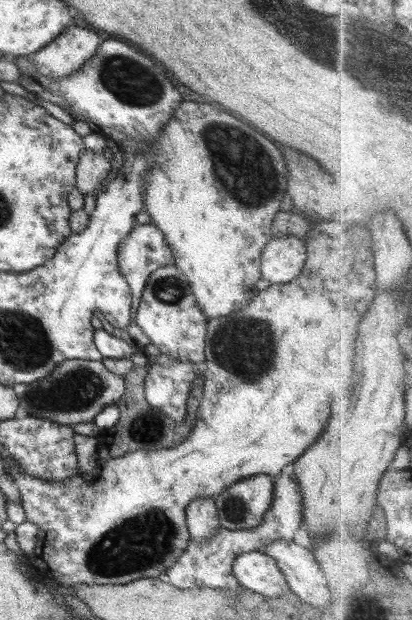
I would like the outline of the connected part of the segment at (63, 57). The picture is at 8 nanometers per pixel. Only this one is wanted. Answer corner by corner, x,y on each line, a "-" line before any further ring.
69,25
45,45
31,55
35,69
49,79
63,79
79,71
85,61
91,59
101,45
101,37
93,31
78,25

